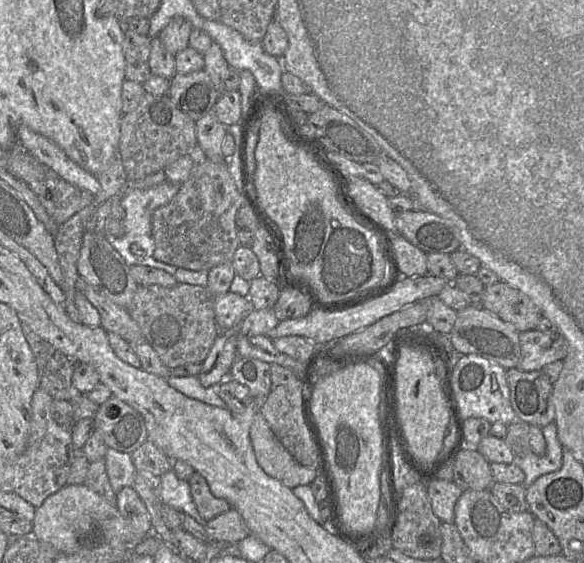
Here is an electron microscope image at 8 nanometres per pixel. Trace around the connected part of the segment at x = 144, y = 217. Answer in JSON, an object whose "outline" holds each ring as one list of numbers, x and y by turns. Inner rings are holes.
{"outline":[[166,179,165,182,148,189,127,189,121,192,120,202,125,211,125,216,122,220,124,234,120,237,107,234,105,238,122,256,127,265,149,266,163,270,172,276,175,275,178,269,176,266,157,261,153,257,155,241,152,233,152,215,156,209,168,204,180,187,181,185,171,183]]}

